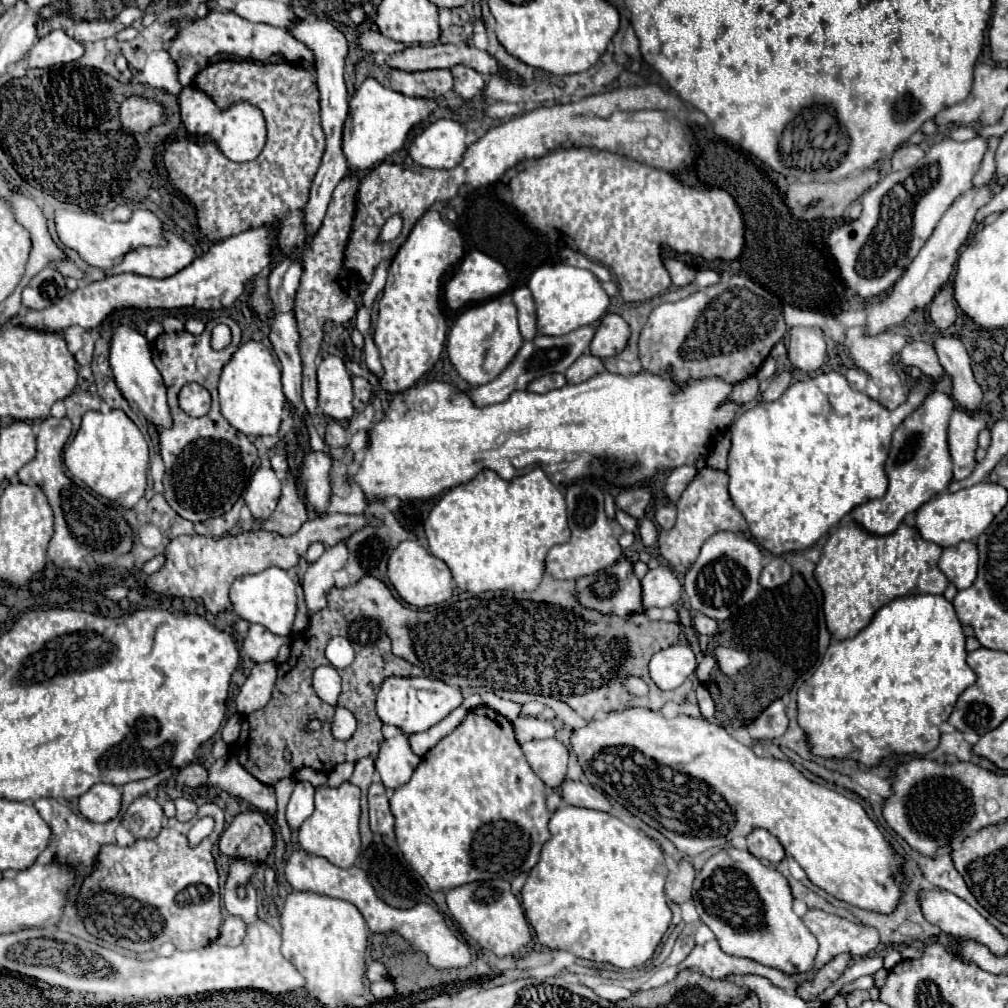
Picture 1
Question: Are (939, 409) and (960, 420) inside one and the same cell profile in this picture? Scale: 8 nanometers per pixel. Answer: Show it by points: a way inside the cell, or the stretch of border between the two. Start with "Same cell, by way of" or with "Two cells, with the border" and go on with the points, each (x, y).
Two cells, with the border (953, 480), (952, 461), (948, 448), (947, 433), (948, 424), (952, 412), (956, 407)

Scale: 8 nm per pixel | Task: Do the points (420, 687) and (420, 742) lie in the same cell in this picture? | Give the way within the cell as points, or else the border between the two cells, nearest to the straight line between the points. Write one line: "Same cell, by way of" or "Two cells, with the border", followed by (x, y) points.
Two cells, with the border (408, 736), (426, 731), (429, 727), (437, 725), (453, 709), (461, 706)

